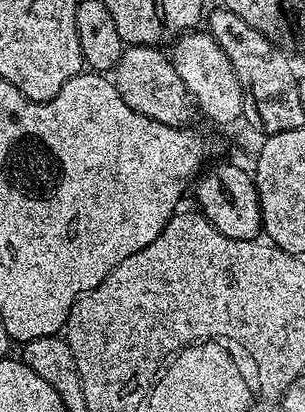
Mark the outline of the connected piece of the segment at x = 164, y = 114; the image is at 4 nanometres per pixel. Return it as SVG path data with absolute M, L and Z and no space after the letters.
M128 46L118 60L114 81L118 96L122 96L126 105L150 120L158 120L158 124L183 127L184 114L190 113L192 108L194 110L186 84L178 76L171 57L163 49L154 46Z

